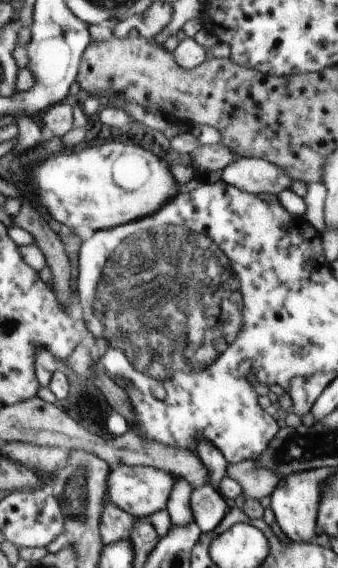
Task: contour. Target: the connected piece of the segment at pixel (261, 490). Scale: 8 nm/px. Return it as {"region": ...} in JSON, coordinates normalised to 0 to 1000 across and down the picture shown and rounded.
{"region":[[[746,810],[672,817],[666,836],[710,852],[725,877],[760,880],[796,873],[840,843],[840,836],[817,836],[817,829],[769,822],[769,815]]]}

